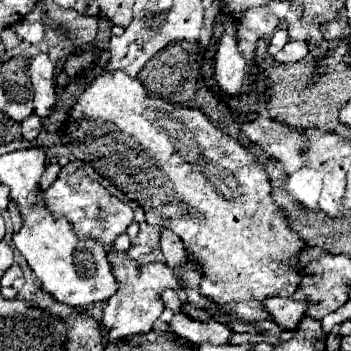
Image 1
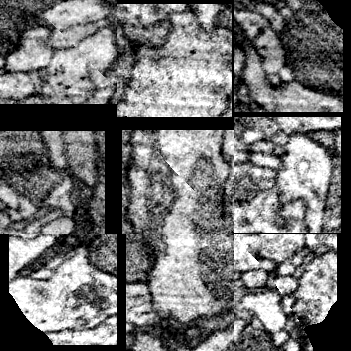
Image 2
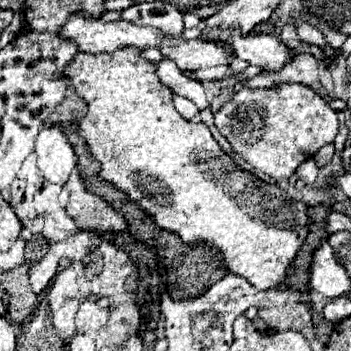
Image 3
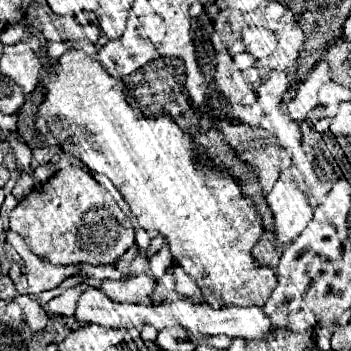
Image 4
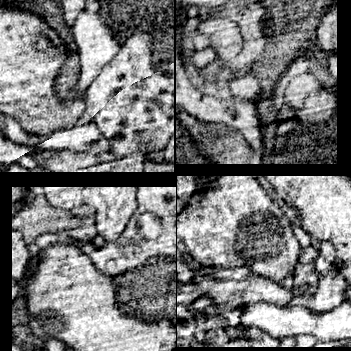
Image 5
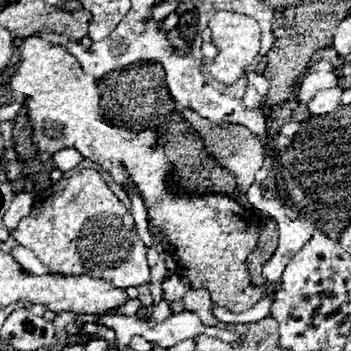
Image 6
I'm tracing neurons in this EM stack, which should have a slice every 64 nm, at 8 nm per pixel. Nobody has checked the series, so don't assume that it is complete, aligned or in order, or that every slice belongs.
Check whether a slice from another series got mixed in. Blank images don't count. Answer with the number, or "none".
none

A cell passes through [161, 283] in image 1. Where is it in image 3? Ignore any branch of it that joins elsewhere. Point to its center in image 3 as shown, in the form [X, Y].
[250, 8]

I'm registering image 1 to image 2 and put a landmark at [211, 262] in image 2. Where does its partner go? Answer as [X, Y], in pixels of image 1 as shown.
[103, 138]

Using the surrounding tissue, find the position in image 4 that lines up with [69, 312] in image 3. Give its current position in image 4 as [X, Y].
[288, 44]

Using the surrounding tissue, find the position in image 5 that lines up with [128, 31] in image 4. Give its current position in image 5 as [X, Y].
[128, 226]

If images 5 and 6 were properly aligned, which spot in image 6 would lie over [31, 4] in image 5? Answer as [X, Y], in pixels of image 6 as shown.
[209, 169]

